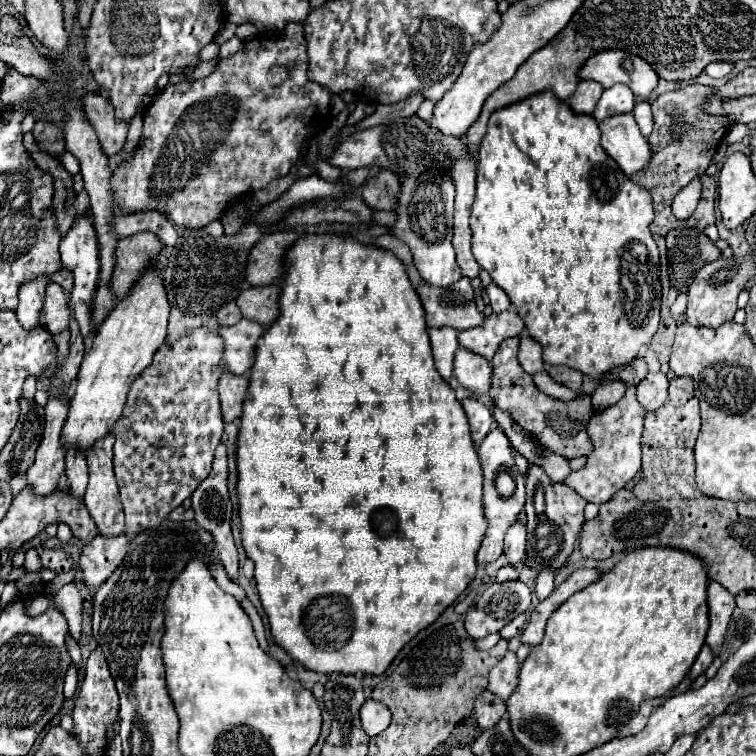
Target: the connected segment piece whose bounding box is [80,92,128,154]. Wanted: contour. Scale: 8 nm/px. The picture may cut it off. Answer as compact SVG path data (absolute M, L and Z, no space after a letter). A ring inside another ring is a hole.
M88 92L80 98L82 104L82 112L86 122L94 128L94 132L98 134L100 146L106 154L116 154L124 142L126 142L126 134L128 134L128 124L116 122L114 118L114 108L112 104L94 92Z

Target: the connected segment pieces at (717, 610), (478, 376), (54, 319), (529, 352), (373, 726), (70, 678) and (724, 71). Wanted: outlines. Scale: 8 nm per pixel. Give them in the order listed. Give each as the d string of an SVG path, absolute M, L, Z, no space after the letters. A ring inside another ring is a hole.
M714 580L708 582L708 616L710 616L710 628L706 634L706 644L714 650L714 654L720 652L720 646L724 642L724 634L734 610L734 596L720 588Z
M458 348L456 360L454 360L454 376L468 396L478 398L478 396L488 394L490 390L492 366L486 358L474 352L468 352L464 348Z
M50 282L46 288L46 302L40 312L40 324L50 334L56 334L56 332L64 332L68 328L68 322L70 322L68 296L58 284Z
M520 336L520 354L518 354L518 360L522 364L522 368L528 372L528 374L538 374L546 368L544 360L542 360L542 346L532 340L530 336Z
M366 700L360 710L360 720L364 732L368 736L376 736L390 726L390 710L376 700Z
M72 662L70 668L68 668L68 672L66 672L66 678L64 678L64 696L66 698L74 696L76 684L78 684L78 670L76 670L76 664Z
M712 62L712 64L708 64L706 74L720 80L720 78L726 78L730 74L730 70L732 70L732 64L730 62Z

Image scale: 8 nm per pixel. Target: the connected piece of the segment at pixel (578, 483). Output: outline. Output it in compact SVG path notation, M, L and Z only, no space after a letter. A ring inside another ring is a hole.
M630 386L616 404L604 410L594 410L592 418L588 420L588 438L592 442L592 452L588 454L584 468L572 470L568 474L568 480L564 480L566 486L594 504L602 504L610 500L618 490L622 490L640 470L640 436L644 432L644 414L646 410L636 398L636 386Z

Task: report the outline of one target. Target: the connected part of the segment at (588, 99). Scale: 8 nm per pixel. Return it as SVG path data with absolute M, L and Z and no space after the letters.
M582 80L574 92L574 96L568 100L570 108L580 114L592 114L604 88L592 80Z

